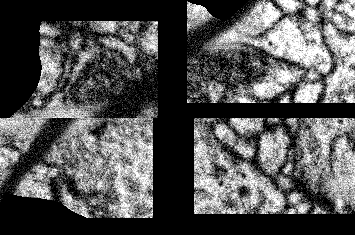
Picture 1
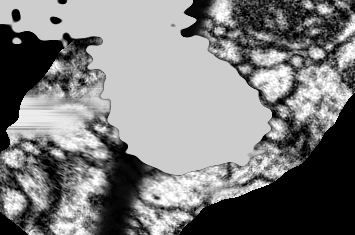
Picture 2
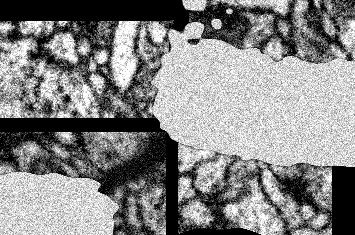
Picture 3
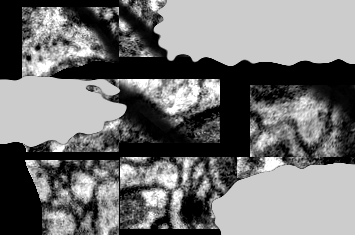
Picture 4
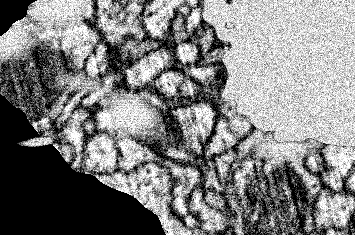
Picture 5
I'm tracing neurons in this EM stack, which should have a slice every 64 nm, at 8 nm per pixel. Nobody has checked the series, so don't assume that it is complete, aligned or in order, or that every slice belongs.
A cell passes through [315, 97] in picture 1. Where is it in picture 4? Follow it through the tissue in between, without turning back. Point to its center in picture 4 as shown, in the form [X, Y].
[157, 0]

